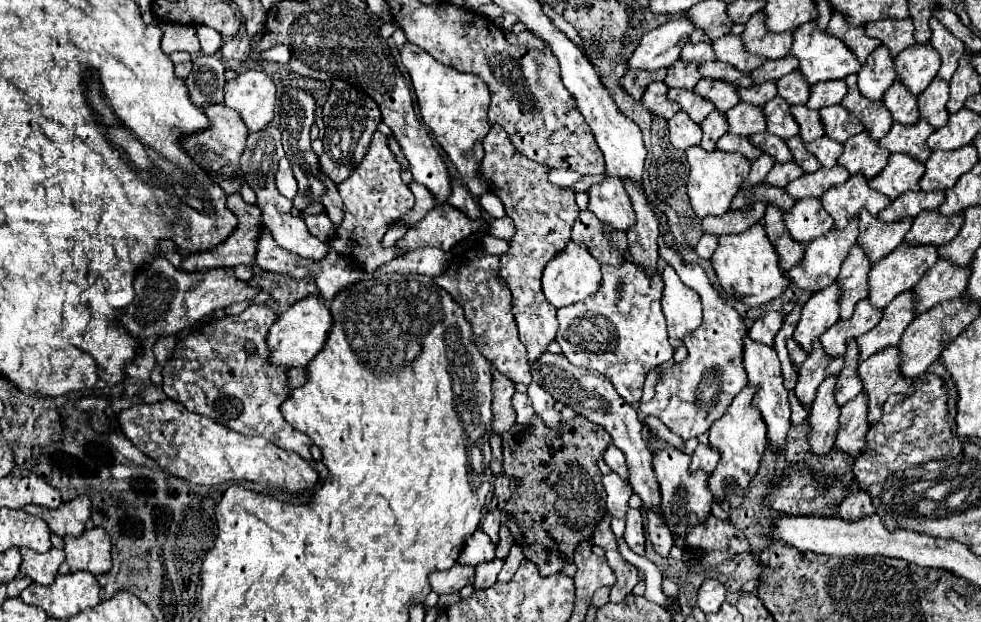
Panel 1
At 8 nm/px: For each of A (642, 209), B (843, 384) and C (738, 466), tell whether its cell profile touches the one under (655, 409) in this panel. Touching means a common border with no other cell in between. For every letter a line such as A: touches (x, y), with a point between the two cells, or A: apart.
A: touches (657, 247)
B: apart
C: touches (727, 406)

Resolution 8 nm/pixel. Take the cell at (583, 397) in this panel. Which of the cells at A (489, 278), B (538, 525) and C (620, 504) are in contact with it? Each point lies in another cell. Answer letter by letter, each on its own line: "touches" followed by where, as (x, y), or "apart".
A: touches (530, 371)
B: touches (599, 425)
C: touches (630, 486)

